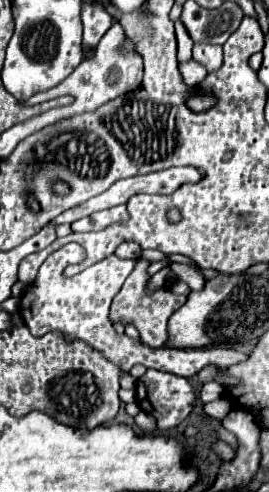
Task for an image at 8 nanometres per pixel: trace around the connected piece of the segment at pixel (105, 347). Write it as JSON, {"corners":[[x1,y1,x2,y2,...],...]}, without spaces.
{"corners":[[69,243,61,250,53,252,39,268,37,280,29,284,21,296,21,306,19,314,29,328,33,336,43,336,49,332,61,332,65,342,75,342,83,340,89,342,91,348,101,352,109,362,119,366,123,372,129,372,133,366,143,364,145,368,155,368,155,370,165,370,173,372,177,376,189,378,195,376,203,366,215,364,219,366,219,376,215,382,219,382,223,388,227,388,231,382,225,376,225,368,231,364,237,364,245,360,247,356,241,352,235,352,232,346,217,345,204,348,175,349,175,348,151,348,147,344,135,342,129,336,117,336,111,320,109,320,109,306,123,286,125,278,131,274,135,268,135,260,119,260,115,254,89,266,77,276,63,278,63,270,68,265,78,264,85,259,84,248,77,243]]}

